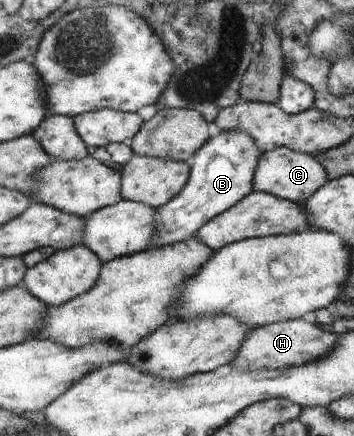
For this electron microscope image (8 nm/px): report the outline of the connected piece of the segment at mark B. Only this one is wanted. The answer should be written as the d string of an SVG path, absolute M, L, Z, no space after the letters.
M244 129L219 131L190 160L189 182L180 194L157 210L157 240L151 247L175 243L198 235L200 227L251 194L263 151Z

